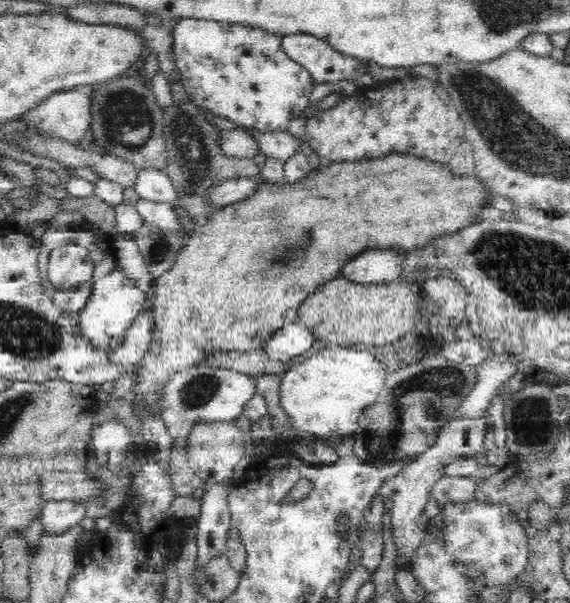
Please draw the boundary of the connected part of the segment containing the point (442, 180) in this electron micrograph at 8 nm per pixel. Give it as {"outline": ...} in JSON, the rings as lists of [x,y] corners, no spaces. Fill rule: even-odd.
{"outline":[[[387,153],[384,156],[375,158],[348,161],[322,161],[317,169],[310,170],[306,176],[290,184],[289,181],[282,179],[274,184],[259,180],[258,188],[238,202],[229,204],[222,208],[216,208],[208,216],[206,224],[195,225],[192,236],[178,253],[174,266],[155,278],[155,289],[149,298],[149,304],[152,307],[151,318],[154,320],[151,330],[151,344],[146,355],[138,362],[137,372],[133,377],[135,386],[132,391],[132,399],[136,400],[134,412],[144,410],[147,414],[154,415],[154,418],[161,418],[161,412],[164,411],[166,398],[166,384],[174,375],[180,372],[188,372],[190,368],[196,368],[200,364],[205,364],[210,356],[218,353],[248,353],[263,349],[266,342],[280,328],[291,323],[299,322],[299,312],[301,304],[317,291],[325,282],[338,277],[339,269],[356,256],[362,254],[364,250],[370,248],[393,249],[397,252],[410,252],[413,249],[425,247],[430,241],[442,235],[456,233],[476,222],[476,214],[486,208],[488,199],[493,196],[492,188],[485,184],[481,177],[474,176],[473,173],[464,174],[464,176],[453,172],[449,163],[436,160],[428,160],[425,157],[412,156],[410,153]]]}

